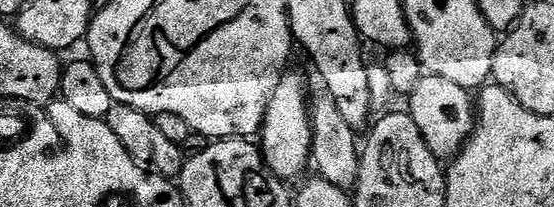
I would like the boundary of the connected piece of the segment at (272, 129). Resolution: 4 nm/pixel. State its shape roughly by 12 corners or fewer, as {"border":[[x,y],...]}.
{"border":[[286,73],[269,102],[259,146],[282,181],[311,163],[305,79]]}

